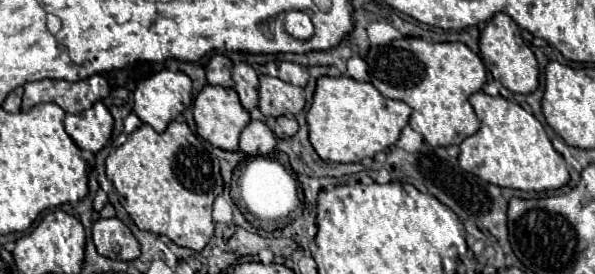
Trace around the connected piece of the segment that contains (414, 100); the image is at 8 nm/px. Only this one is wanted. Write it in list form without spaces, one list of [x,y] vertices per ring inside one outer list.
[[[405,37],[391,41],[385,47],[371,47],[365,61],[369,65],[369,77],[375,89],[379,89],[383,97],[405,101],[413,109],[409,125],[417,133],[421,133],[429,145],[433,147],[459,145],[463,139],[467,139],[479,129],[479,119],[469,103],[469,95],[481,91],[481,87],[487,81],[487,69],[483,61],[465,43],[427,43],[419,37]]]

